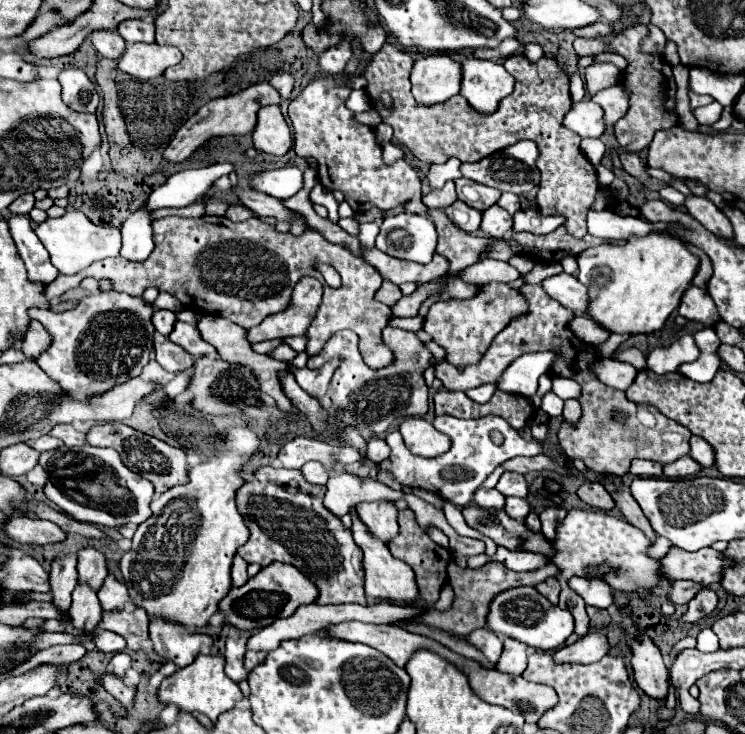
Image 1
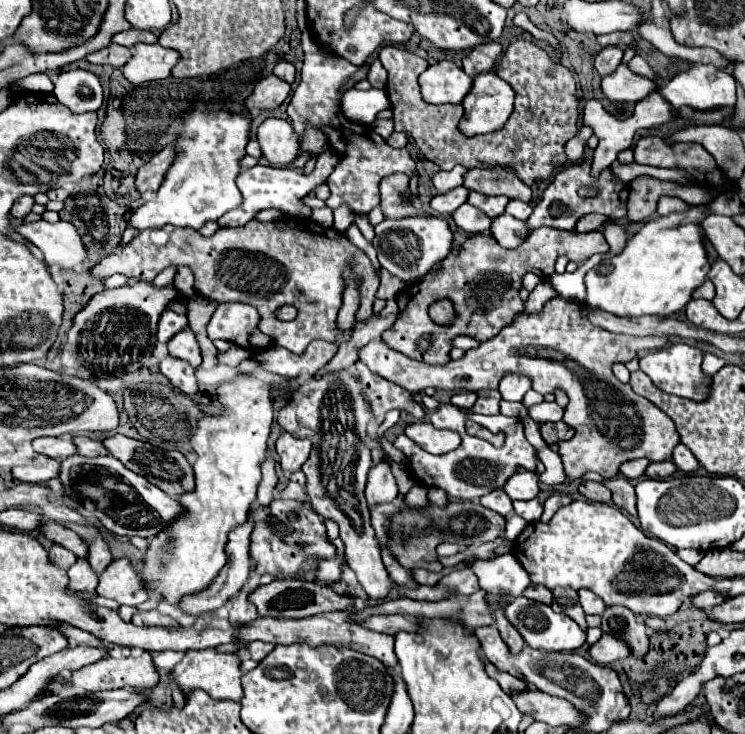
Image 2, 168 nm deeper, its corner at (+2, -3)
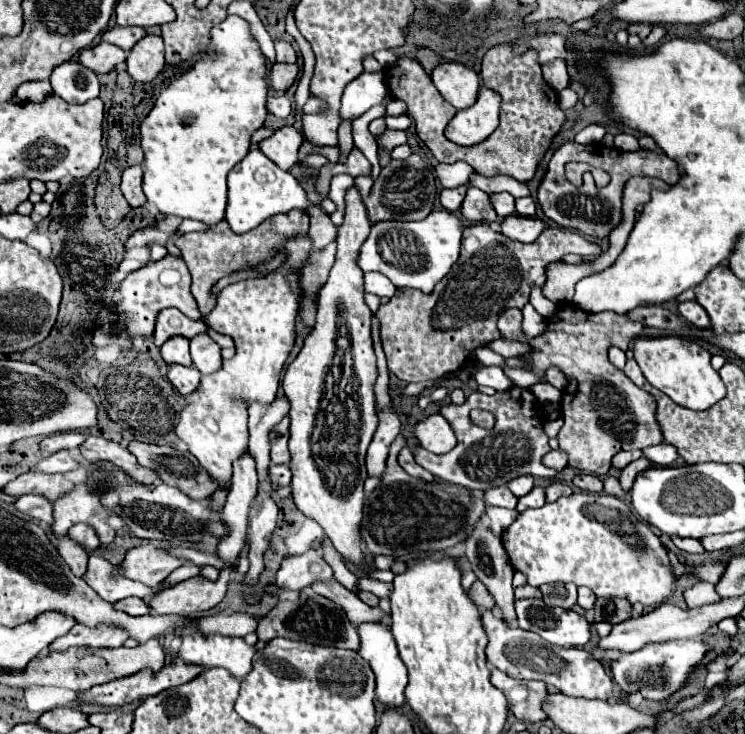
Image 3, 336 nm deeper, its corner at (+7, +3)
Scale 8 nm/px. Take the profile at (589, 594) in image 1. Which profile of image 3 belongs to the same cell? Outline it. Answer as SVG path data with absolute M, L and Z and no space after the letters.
M579 587L579 605L585 609L585 611L589 611L589 609L593 609L593 605L595 605L595 593L591 591L591 589L585 589L585 587Z

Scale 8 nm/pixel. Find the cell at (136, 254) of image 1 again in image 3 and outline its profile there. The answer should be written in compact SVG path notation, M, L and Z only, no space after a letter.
M227 15L225 21L221 21L219 25L215 25L211 29L211 47L209 47L209 53L207 57L199 59L185 75L181 75L179 79L175 79L167 89L161 91L155 107L151 109L151 113L143 119L141 123L141 147L145 151L145 161L143 161L143 193L147 197L147 201L151 205L155 205L159 209L159 213L163 215L177 215L177 217L183 217L183 219L195 219L195 221L201 221L205 225L217 225L221 221L221 217L225 215L225 205L227 205L227 173L247 155L249 151L249 139L253 135L253 131L257 131L265 117L267 117L267 107L265 107L265 101L267 101L267 79L265 79L265 59L263 59L263 53L257 45L257 41L251 37L249 33L249 23L241 17L231 17Z

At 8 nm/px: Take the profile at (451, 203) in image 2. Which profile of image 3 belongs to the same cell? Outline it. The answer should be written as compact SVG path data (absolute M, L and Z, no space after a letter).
M459 185L459 187L453 187L453 189L443 189L441 195L439 195L439 201L447 211L457 211L461 207L465 191L467 191L465 185Z

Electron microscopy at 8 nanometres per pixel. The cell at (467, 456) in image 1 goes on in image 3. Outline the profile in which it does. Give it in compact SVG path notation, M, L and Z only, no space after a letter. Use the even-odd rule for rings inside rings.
M513 387L501 395L483 395L479 391L471 393L463 405L441 403L439 413L451 423L457 435L457 447L445 455L433 455L421 445L413 447L415 461L427 469L431 475L465 487L469 491L485 491L491 487L507 485L511 479L519 475L533 475L533 477L553 477L555 471L547 469L541 463L541 457L551 451L547 445L547 435L541 429L541 421L535 415L535 395L529 389ZM485 409L495 415L495 427L485 431L471 423L469 411Z

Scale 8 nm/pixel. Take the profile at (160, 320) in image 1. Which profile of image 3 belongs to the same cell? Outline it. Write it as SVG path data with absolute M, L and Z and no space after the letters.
M169 307L169 309L163 309L157 317L153 341L157 347L161 347L173 335L183 335L187 339L193 339L199 333L207 333L207 327L203 321L193 321L185 317L179 309Z

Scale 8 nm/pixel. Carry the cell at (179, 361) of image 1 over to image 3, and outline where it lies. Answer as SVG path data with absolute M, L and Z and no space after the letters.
M169 365L167 379L177 387L181 395L189 395L197 389L201 373L195 367L183 367L183 365Z

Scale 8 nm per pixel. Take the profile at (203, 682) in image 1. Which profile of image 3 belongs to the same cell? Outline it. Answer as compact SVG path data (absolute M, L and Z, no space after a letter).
M187 633L181 641L179 659L187 665L201 665L203 669L223 667L237 679L251 671L255 647L249 647L239 637L197 637L197 633Z

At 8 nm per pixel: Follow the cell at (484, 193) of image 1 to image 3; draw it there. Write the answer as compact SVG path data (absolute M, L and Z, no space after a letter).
M493 193L493 195L489 195L489 199L491 199L493 209L497 211L499 217L507 217L507 215L515 213L515 209L513 209L515 199L509 193Z

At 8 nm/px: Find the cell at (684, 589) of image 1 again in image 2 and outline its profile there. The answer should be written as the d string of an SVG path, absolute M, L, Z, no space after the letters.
M702 591L692 597L692 603L700 609L712 609L712 607L724 603L726 599L728 599L728 595L720 595L720 591Z

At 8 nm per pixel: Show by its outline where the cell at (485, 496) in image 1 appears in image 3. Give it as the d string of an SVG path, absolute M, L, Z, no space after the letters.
M493 487L485 491L485 503L493 507L505 507L505 509L515 509L517 497L507 489L507 487Z

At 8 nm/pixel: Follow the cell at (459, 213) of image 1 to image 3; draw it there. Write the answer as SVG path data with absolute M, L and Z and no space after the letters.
M469 187L467 189L467 195L465 195L465 201L461 205L461 215L469 221L479 221L479 223L491 223L497 219L495 215L495 209L489 201L489 195L487 193L481 193L481 189L477 187Z

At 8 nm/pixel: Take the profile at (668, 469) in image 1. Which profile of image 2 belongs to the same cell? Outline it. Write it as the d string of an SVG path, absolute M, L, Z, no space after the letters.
M658 461L658 463L650 463L646 467L646 477L652 477L652 479L666 479L668 475L672 475L676 471L674 463L672 461Z

